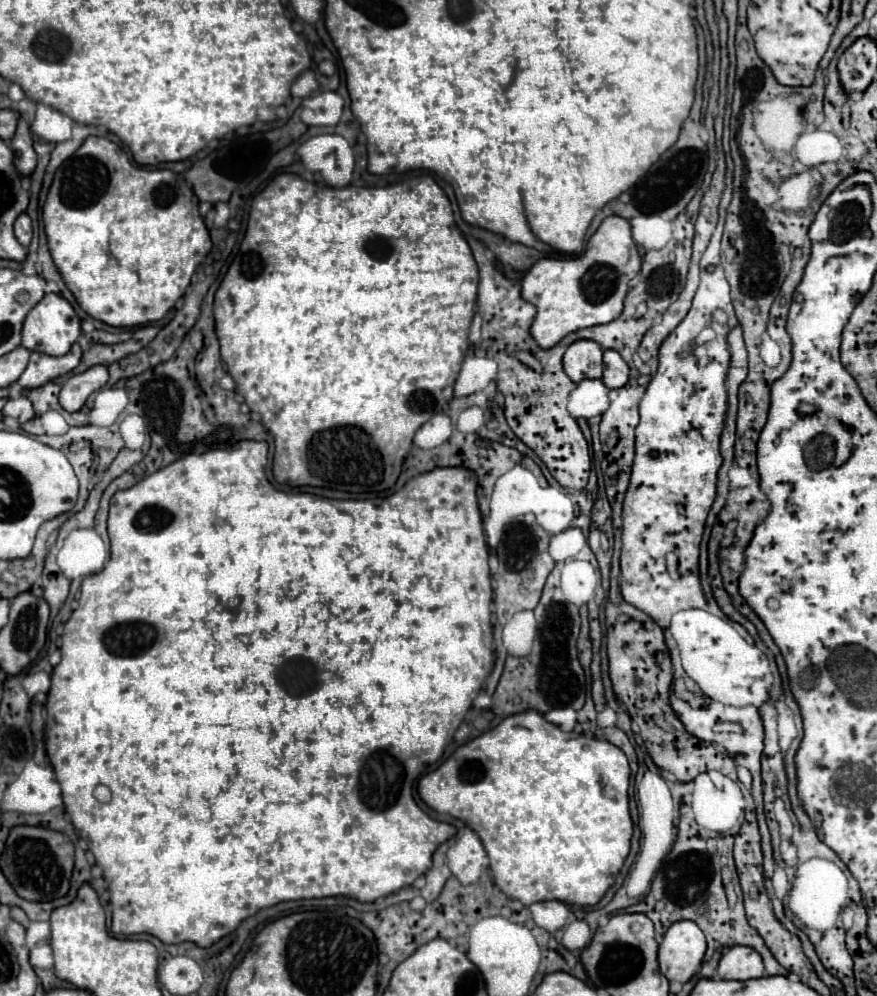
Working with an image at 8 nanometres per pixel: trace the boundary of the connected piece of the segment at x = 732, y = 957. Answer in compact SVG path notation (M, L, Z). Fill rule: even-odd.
M730 947L726 955L722 955L718 965L720 979L756 979L764 977L764 965L762 957L748 947Z

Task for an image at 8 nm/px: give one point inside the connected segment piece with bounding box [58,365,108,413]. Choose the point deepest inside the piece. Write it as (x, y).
(77, 389)

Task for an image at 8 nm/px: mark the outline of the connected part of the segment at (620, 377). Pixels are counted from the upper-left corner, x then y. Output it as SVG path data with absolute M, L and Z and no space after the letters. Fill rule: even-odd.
M612 349L604 351L604 375L602 375L602 381L610 389L618 389L618 387L624 387L628 383L628 365Z

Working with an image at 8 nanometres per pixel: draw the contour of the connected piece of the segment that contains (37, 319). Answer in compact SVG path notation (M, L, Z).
M48 293L28 315L24 321L24 329L22 329L22 347L26 347L28 351L40 351L46 355L54 355L60 357L64 353L68 353L68 349L78 341L78 337L82 335L80 329L80 319L76 317L72 305L56 293Z

